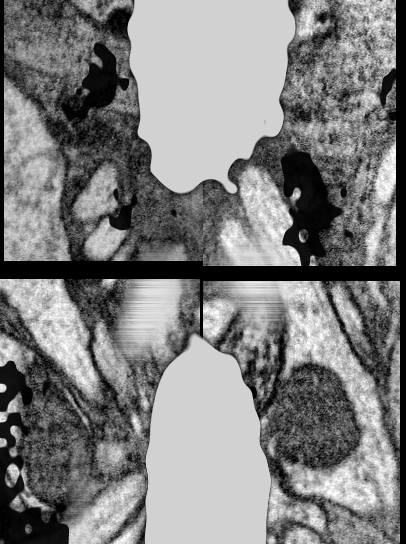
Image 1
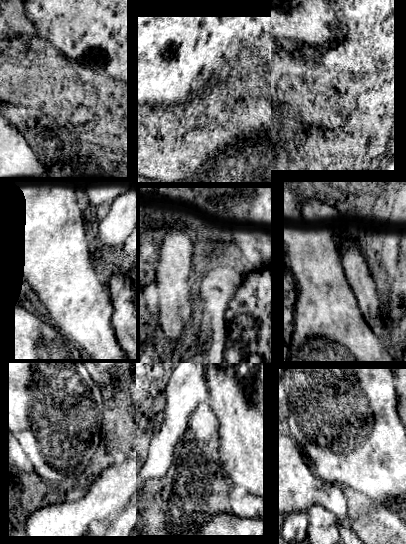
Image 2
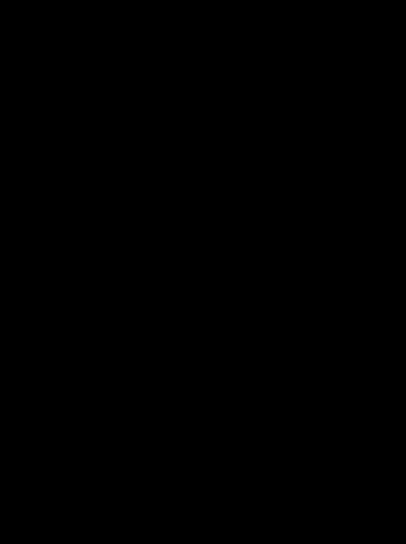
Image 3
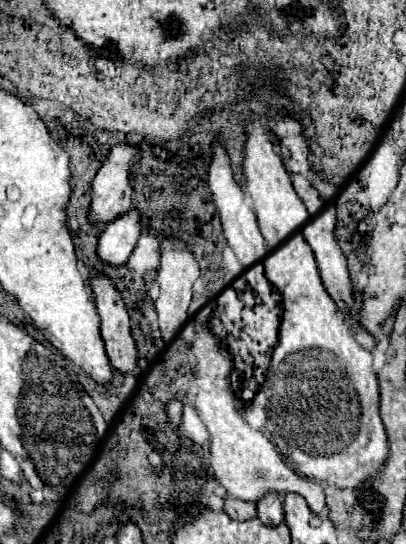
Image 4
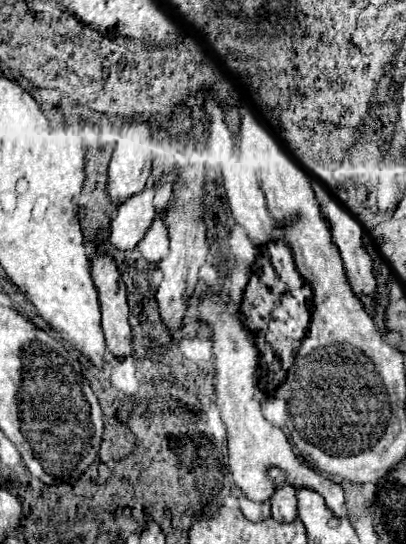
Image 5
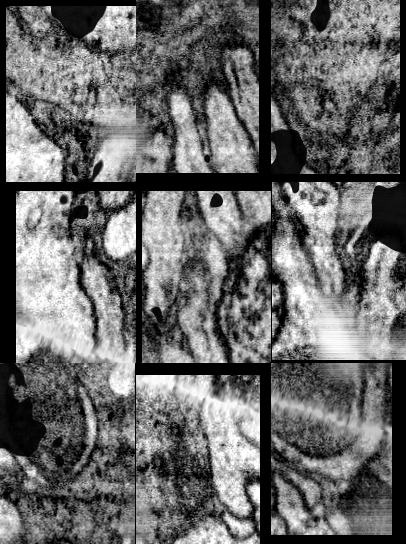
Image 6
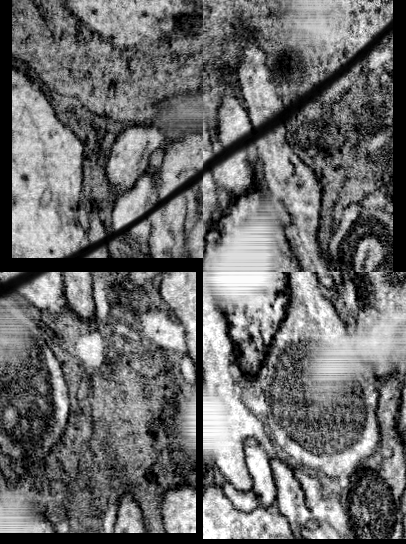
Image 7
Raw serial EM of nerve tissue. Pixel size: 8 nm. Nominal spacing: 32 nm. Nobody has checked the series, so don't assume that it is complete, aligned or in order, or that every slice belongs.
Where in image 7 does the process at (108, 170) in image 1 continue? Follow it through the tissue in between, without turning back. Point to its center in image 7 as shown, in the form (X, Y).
(127, 162)

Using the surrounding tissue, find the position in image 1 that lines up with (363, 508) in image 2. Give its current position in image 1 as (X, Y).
(345, 522)

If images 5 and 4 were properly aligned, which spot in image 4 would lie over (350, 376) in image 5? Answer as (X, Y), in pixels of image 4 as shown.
(322, 378)

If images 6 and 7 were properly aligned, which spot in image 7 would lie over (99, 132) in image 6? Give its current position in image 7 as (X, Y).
(117, 128)

